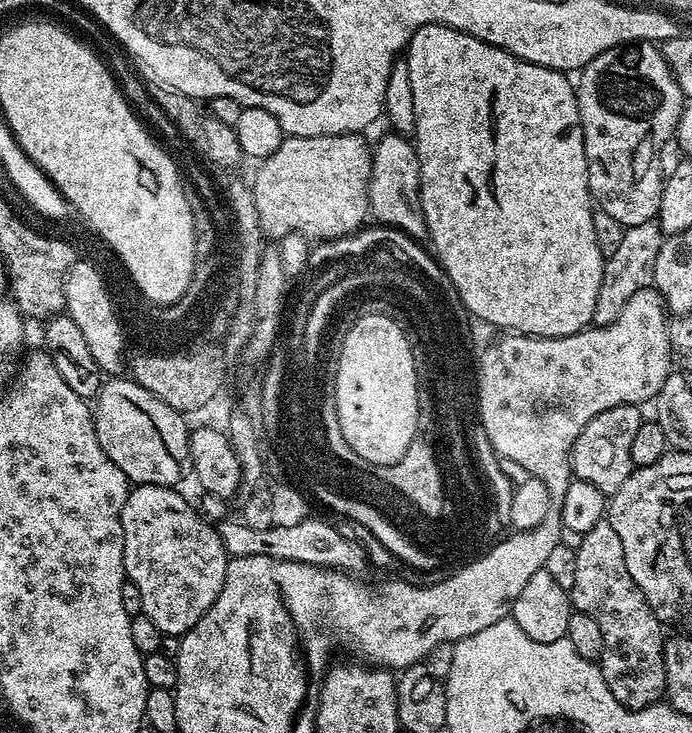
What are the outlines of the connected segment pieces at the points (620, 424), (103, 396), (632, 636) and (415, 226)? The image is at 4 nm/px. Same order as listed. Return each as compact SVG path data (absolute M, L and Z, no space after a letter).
M623 404L611 407L592 418L586 424L572 447L570 463L573 475L582 481L590 482L602 490L606 496L611 496L622 486L630 473L634 471L630 446L638 432L638 426L644 421L644 414L639 405Z
M124 378L105 379L94 397L98 446L106 450L106 458L110 458L110 462L114 462L114 466L118 466L118 470L122 470L133 485L179 485L190 464L190 427L184 421L187 419L135 380L120 379Z
M606 522L594 526L594 530L584 533L582 546L576 551L574 562L574 586L570 590L573 609L590 614L594 622L602 630L602 654L599 658L600 673L604 675L606 686L610 686L610 694L618 702L628 708L644 708L647 704L657 703L665 695L664 691L664 642L665 625L654 614L650 602L646 602L644 591L630 578L630 570L626 570L626 553L622 551L622 541L614 526Z
M387 135L370 148L372 178L368 182L368 206L371 219L377 225L404 233L413 241L427 241L428 227L420 205L420 159L416 145L409 137Z

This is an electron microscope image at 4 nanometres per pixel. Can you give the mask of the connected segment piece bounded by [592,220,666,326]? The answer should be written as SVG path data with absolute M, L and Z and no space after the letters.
M656 220L642 222L633 228L624 228L621 233L612 256L610 252L604 262L602 286L598 290L598 302L592 315L592 324L596 326L614 322L614 318L622 314L622 306L626 306L626 302L630 302L630 298L634 298L638 290L653 287L654 262L658 262L658 250L666 238Z

